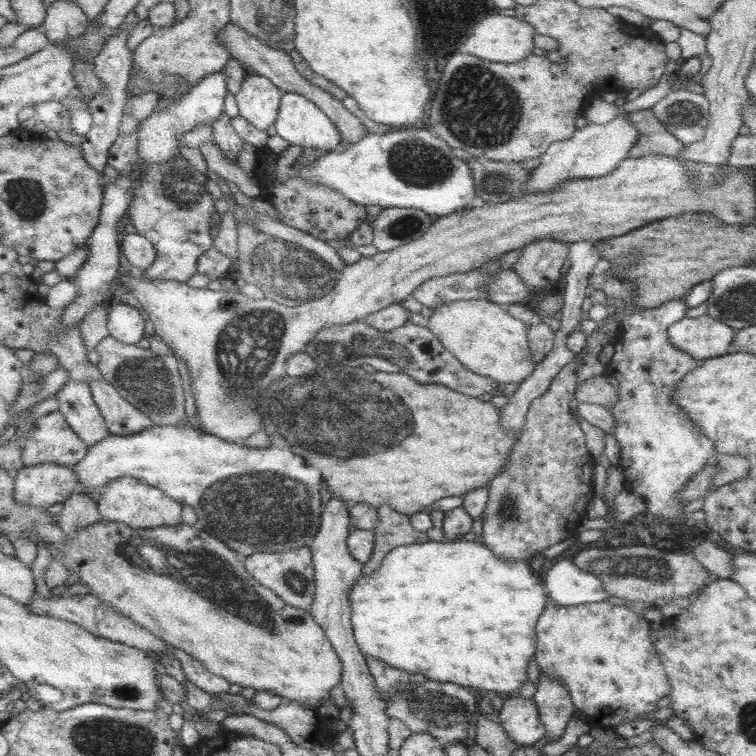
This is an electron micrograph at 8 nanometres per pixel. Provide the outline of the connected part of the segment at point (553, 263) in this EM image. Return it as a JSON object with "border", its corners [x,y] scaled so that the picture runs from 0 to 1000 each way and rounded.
{"border":[[[718,315],[708,317],[690,329],[690,336],[685,341],[685,347],[679,349],[676,356],[683,364],[688,365],[690,374],[696,374],[698,380],[716,380],[724,377],[725,370],[731,373],[742,368],[742,354],[745,348],[750,345],[753,337],[753,321],[738,320],[729,315]]]}

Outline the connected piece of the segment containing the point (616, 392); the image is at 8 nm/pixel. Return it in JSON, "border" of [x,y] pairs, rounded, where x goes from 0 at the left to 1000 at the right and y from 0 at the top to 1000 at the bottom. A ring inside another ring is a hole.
{"border":[[[802,495],[791,496],[770,505],[761,517],[766,532],[807,537],[812,540],[820,529],[820,513],[815,515],[802,504]]]}

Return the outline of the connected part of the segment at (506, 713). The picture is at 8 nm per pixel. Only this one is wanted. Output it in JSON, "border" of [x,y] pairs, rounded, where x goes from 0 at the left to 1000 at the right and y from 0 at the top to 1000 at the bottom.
{"border":[[[687,918],[679,919],[665,929],[656,948],[661,950],[667,967],[685,987],[705,987],[722,971],[704,923],[696,925]]]}

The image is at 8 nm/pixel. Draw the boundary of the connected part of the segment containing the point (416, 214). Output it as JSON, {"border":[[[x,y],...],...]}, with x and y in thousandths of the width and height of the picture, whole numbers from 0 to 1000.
{"border":[[[507,275],[492,290],[493,319],[501,333],[515,333],[556,315],[574,287],[550,275]]]}

